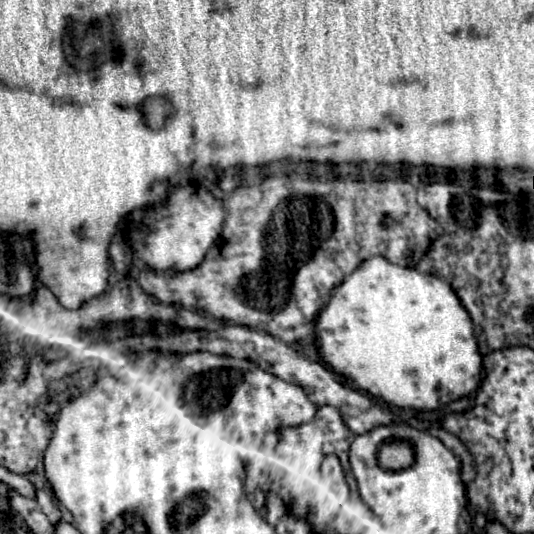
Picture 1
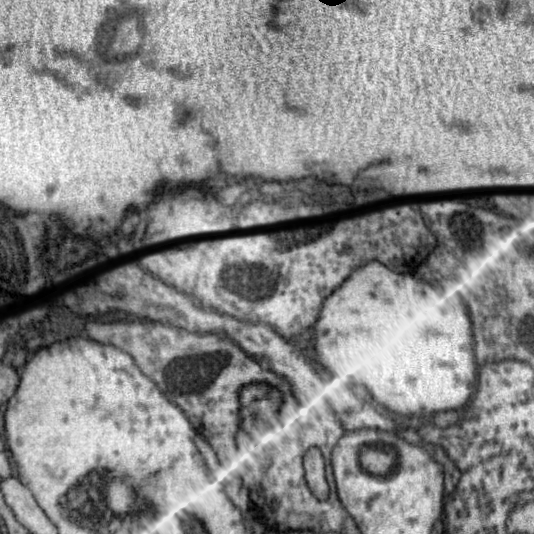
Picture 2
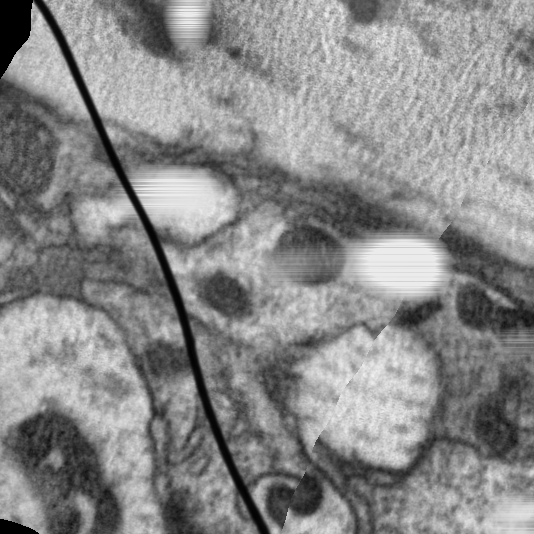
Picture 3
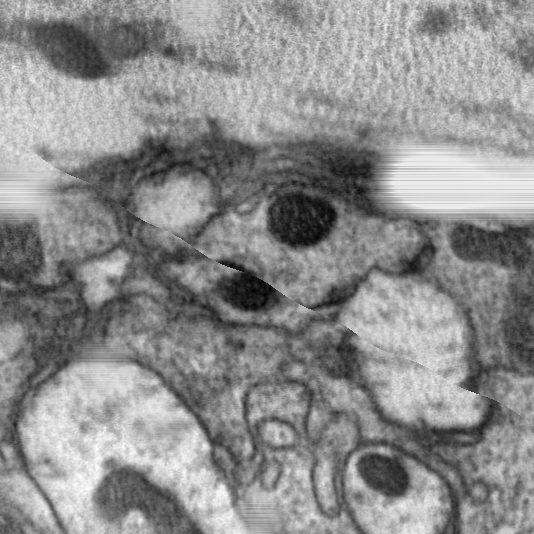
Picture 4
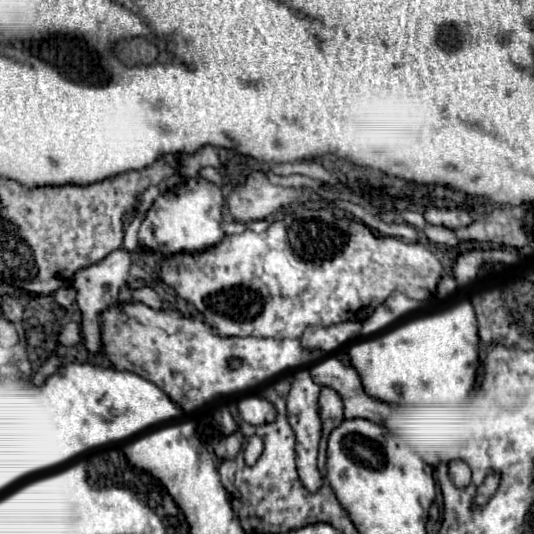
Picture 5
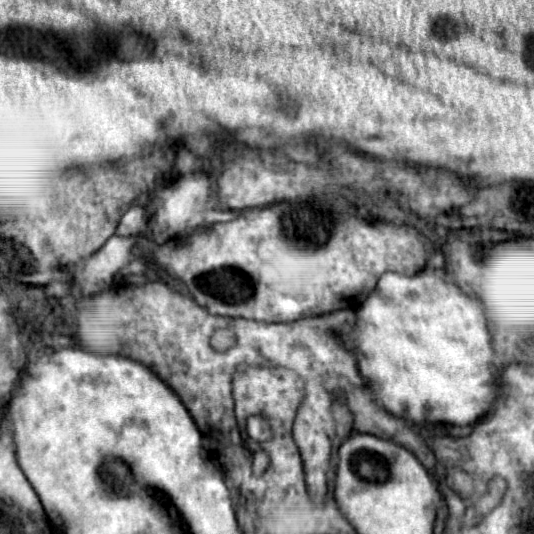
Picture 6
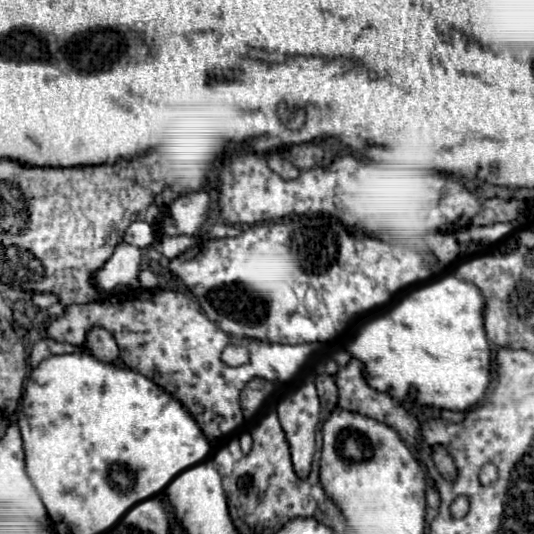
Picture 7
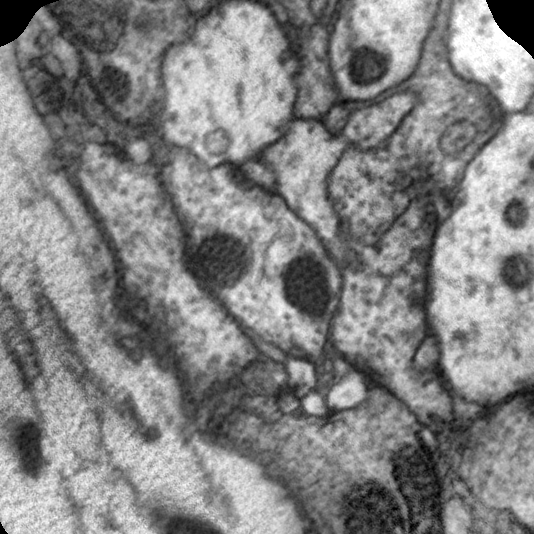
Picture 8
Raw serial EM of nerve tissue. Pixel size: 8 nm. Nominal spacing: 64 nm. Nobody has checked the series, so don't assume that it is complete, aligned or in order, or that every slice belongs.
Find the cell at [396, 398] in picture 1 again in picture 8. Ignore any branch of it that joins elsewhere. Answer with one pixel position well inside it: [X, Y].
[235, 69]

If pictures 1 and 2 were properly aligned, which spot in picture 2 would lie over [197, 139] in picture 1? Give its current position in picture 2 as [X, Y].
[217, 149]

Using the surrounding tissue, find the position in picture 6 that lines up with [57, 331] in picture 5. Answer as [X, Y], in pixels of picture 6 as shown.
[52, 320]

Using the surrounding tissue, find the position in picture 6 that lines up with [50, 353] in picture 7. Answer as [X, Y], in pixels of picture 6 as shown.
[45, 346]

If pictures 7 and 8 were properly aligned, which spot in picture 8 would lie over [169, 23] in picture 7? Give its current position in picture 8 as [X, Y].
[129, 498]

